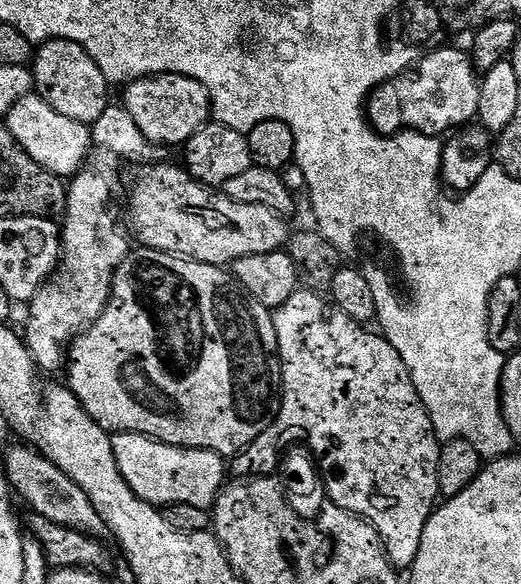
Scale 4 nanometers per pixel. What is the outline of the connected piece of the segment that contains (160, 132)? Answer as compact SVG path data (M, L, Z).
M158 74L127 83L124 92L123 107L134 118L138 128L142 128L142 136L146 136L146 140L153 146L183 147L202 127L209 125L208 93L193 78L181 74Z

